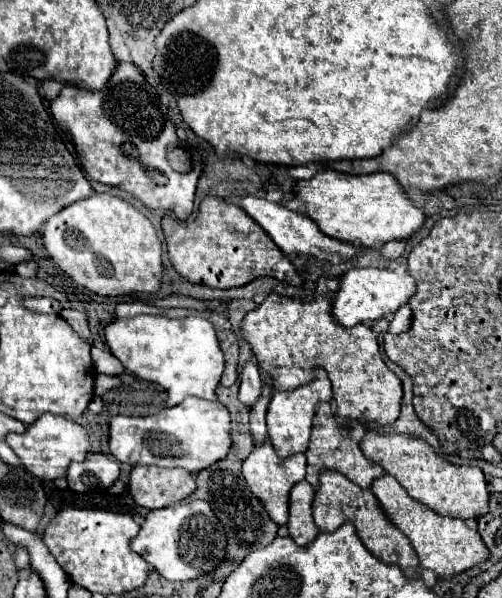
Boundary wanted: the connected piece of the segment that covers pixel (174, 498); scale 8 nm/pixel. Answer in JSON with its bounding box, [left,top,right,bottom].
[128,465,196,509]

